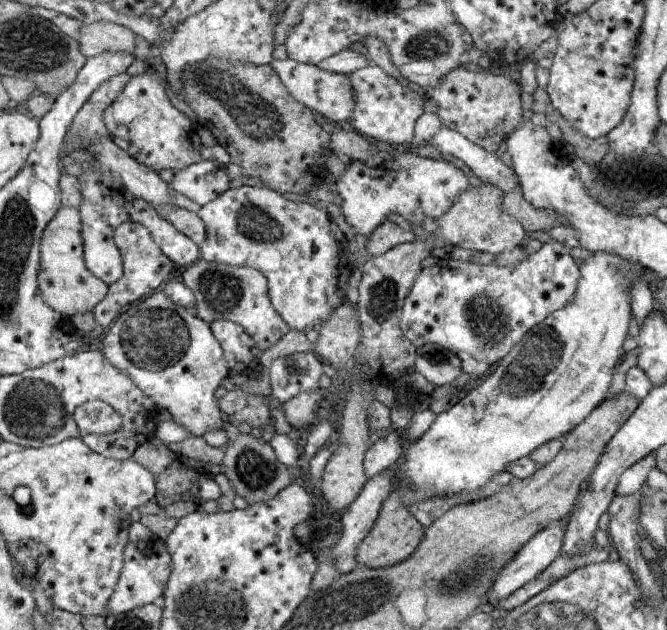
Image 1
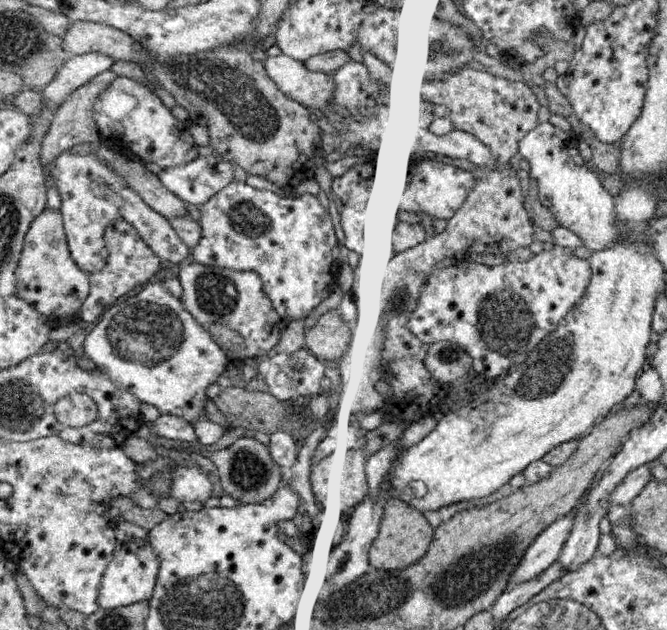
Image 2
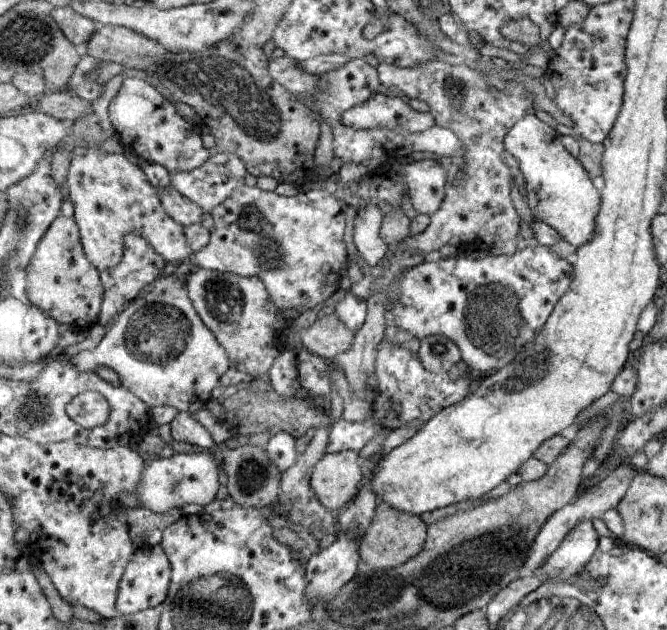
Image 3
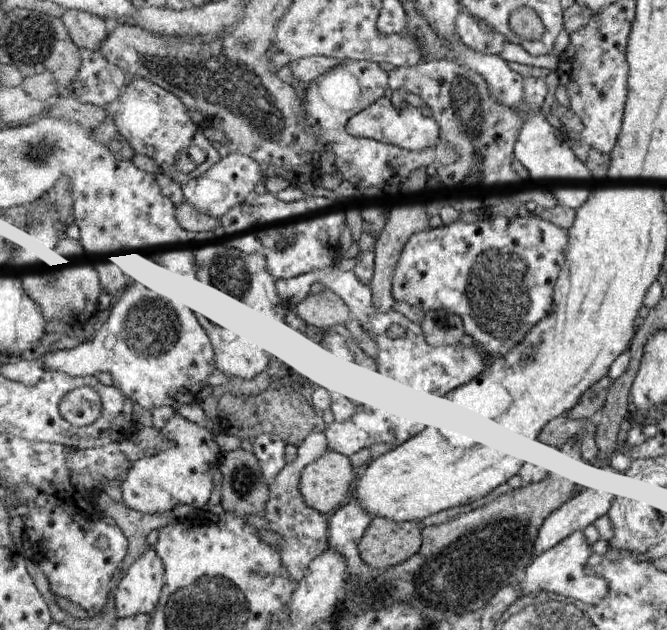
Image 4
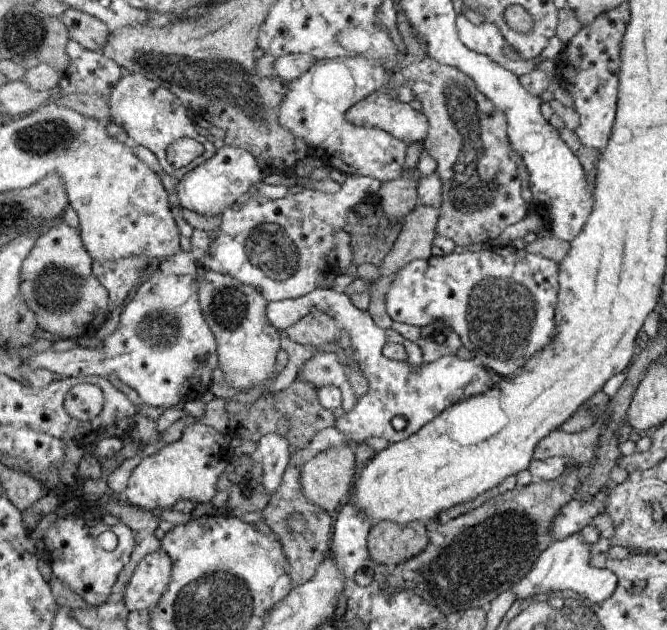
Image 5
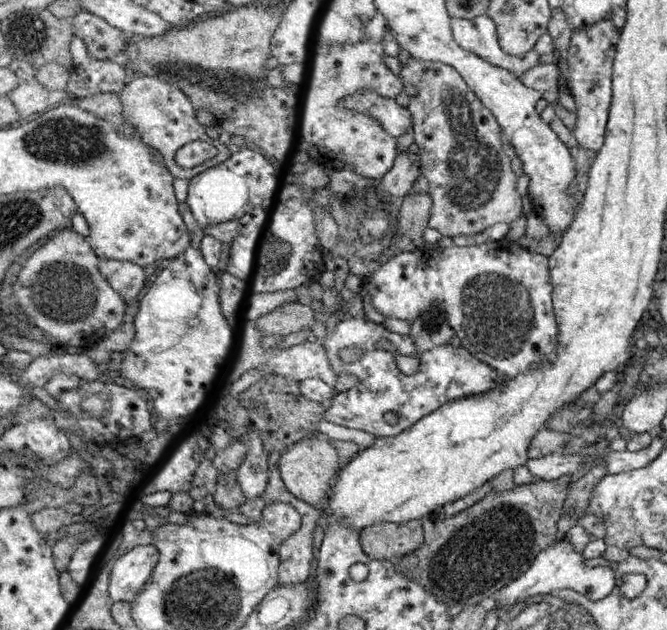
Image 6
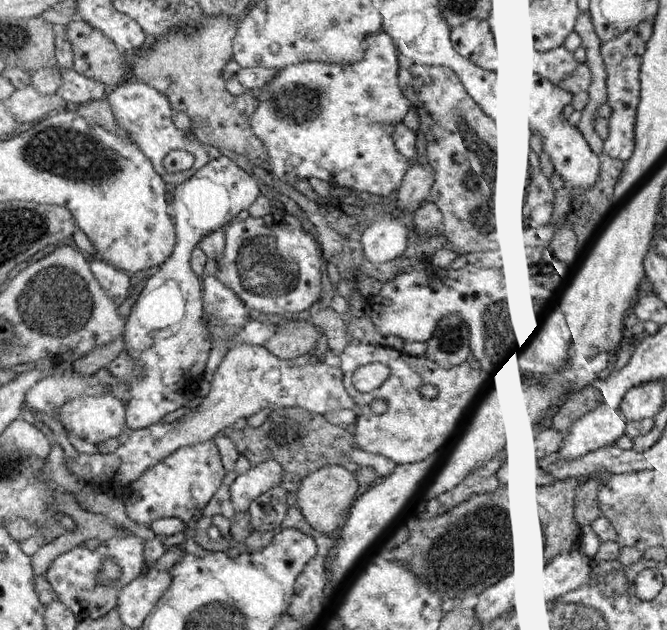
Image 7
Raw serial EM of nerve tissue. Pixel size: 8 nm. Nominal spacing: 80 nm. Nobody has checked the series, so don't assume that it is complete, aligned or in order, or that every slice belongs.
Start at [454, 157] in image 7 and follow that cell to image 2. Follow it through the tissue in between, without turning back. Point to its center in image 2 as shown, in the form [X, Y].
[501, 112]

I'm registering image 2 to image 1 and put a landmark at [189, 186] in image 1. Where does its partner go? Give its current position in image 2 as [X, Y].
[181, 184]

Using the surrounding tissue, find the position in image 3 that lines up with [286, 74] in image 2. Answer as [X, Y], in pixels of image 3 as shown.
[291, 75]

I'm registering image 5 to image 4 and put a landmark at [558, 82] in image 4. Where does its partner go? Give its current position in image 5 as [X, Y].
[551, 80]

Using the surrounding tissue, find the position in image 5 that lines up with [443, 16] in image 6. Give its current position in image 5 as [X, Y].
[454, 21]

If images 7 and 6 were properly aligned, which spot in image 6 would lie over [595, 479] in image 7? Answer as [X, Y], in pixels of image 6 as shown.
[583, 479]

